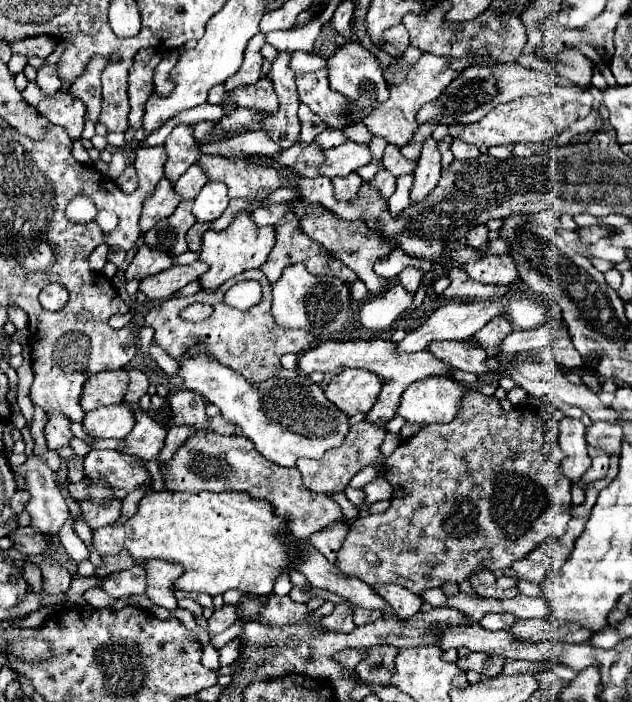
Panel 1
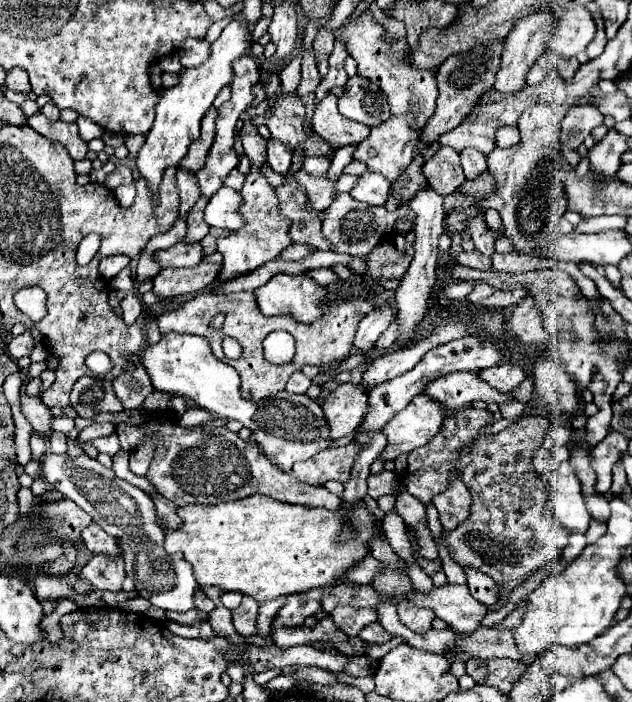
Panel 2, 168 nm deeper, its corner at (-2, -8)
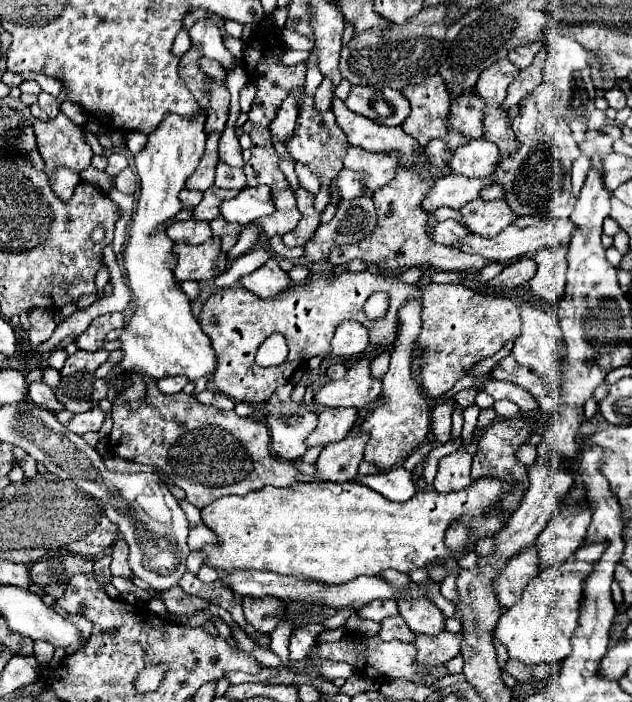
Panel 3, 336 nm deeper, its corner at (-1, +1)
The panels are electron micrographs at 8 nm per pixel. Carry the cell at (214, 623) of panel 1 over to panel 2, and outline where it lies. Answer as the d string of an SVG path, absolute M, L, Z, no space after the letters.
M244 596L242 604L236 610L232 610L232 622L240 636L248 638L256 634L256 616L258 616L258 602L252 600L250 596Z

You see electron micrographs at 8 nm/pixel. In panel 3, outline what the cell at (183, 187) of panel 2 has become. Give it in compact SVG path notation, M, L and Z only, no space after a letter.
M207 135L207 147L203 153L203 159L199 163L199 167L193 171L193 175L187 179L185 187L187 189L197 189L197 191L207 191L209 187L213 187L215 181L215 167L217 167L217 141L221 135Z

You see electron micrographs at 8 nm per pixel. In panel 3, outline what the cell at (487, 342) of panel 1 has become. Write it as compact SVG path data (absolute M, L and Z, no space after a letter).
M563 245L559 247L547 247L533 255L537 263L537 273L529 281L529 289L543 301L559 303L565 291L565 273L567 273L567 249Z

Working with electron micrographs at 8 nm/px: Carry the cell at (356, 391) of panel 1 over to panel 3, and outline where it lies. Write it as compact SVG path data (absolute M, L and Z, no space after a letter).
M323 409L319 413L319 425L307 437L307 449L315 445L329 445L345 439L357 421L355 409Z

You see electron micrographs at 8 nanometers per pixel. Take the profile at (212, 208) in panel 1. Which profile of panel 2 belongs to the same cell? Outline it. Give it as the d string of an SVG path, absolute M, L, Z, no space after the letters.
M220 188L208 202L204 210L204 222L208 226L216 228L228 228L228 230L238 230L242 228L242 218L238 214L238 206L242 202L240 192L232 188Z

